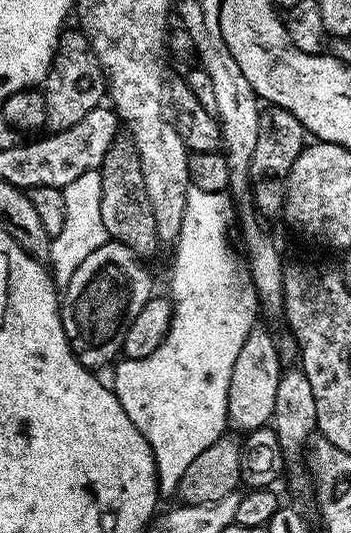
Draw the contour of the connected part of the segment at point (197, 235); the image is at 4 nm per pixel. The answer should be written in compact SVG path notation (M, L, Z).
M195 192L193 196L194 203L188 202L185 206L185 214L179 227L179 235L173 241L175 257L171 260L171 292L169 291L171 325L167 331L167 336L161 342L161 346L157 346L157 350L153 350L153 354L149 354L145 358L137 358L136 360L120 359L118 361L118 364L120 363L119 369L115 372L115 384L113 383L115 397L119 399L125 414L129 416L129 422L133 422L133 426L137 428L145 442L151 447L151 453L155 459L155 476L159 480L159 491L163 494L167 494L167 492L171 492L171 494L178 493L181 474L185 474L185 470L189 470L189 462L193 462L193 458L197 458L197 454L201 454L201 450L205 450L205 446L211 446L213 442L219 440L220 436L224 435L225 429L228 427L227 395L229 394L229 378L233 374L233 362L237 362L237 354L241 350L241 346L245 344L245 338L249 336L252 328L256 327L257 324L257 320L255 320L255 312L257 313L256 297L249 291L244 277L243 280L239 277L241 264L240 261L239 264L235 261L235 256L231 253L231 244L227 241L227 235L231 232L231 220L233 224L233 212L232 216L230 212L232 201L223 199L227 198L216 199L219 201L215 204L215 212L206 212L199 204L209 200L208 193Z

